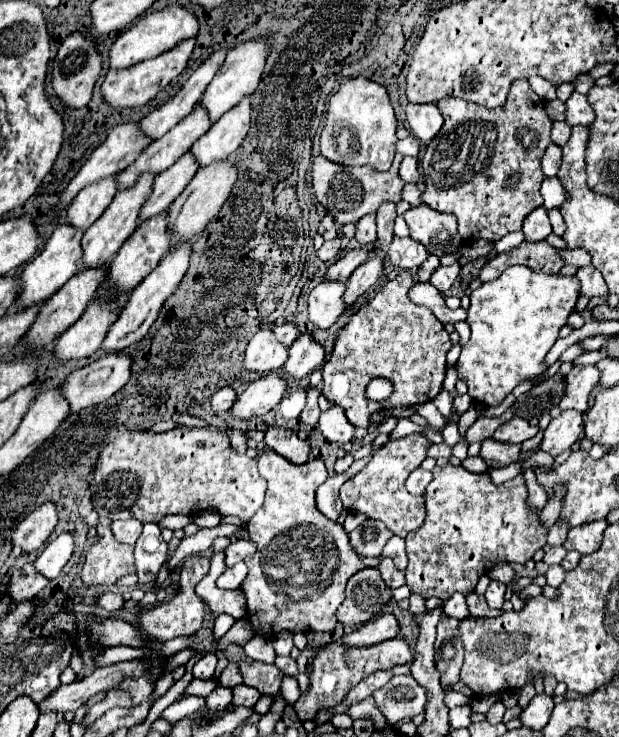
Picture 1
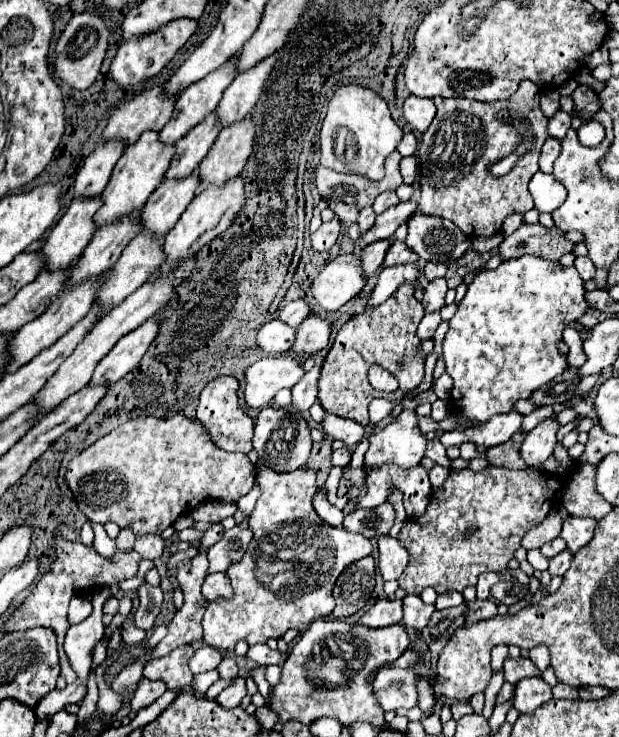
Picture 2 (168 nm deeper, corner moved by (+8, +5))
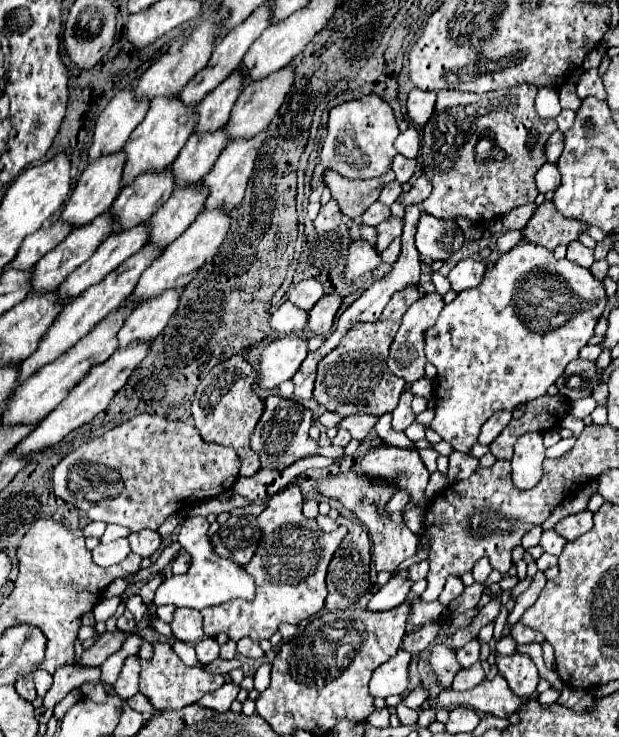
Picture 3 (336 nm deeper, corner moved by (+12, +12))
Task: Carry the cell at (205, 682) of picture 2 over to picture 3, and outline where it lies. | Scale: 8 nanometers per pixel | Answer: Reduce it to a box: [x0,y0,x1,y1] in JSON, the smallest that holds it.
[204,658,240,674]

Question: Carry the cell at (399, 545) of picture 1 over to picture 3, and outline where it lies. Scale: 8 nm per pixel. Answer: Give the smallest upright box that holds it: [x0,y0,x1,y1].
[202,484,348,642]

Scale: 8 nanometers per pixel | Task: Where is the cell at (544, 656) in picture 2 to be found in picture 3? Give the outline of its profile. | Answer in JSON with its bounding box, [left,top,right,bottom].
[512,622,544,644]

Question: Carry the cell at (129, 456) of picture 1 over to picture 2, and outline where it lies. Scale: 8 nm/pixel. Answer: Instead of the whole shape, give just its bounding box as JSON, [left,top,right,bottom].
[66,415,254,535]

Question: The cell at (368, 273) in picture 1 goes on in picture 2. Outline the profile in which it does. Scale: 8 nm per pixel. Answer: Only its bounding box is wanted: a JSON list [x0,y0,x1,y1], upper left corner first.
[360,239,392,277]

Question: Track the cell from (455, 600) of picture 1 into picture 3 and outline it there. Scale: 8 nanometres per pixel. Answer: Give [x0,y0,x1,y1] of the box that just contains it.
[438,576,464,606]

